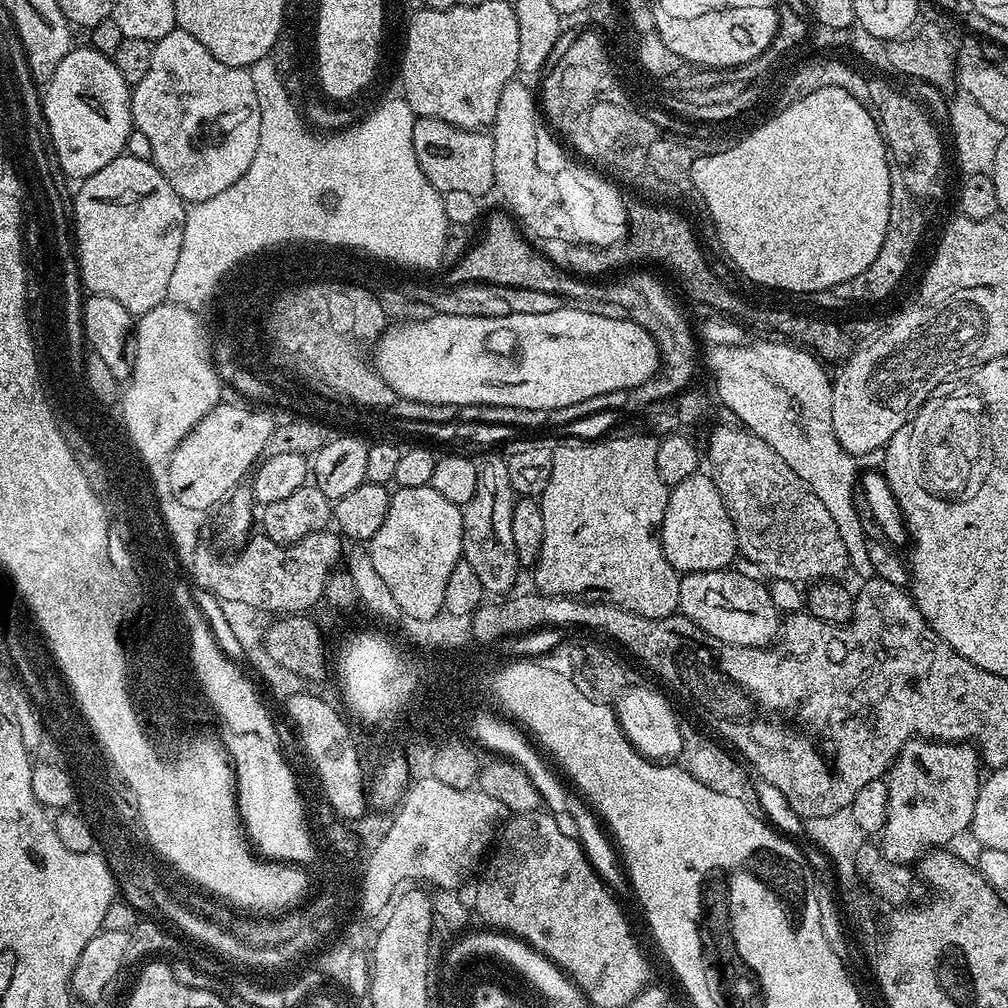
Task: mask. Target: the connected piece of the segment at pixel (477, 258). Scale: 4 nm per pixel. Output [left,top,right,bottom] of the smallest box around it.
[445,213,568,302]

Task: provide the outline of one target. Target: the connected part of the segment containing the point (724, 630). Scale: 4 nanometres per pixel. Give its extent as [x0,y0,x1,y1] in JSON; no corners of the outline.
[678,570,782,648]

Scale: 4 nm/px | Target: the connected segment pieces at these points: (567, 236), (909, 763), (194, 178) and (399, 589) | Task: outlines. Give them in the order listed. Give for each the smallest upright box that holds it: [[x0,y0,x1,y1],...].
[[490,82,629,250],[882,740,982,866],[131,27,262,205],[366,487,462,619]]

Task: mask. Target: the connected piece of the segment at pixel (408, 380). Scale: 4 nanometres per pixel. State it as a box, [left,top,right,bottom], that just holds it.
[374,306,661,414]

